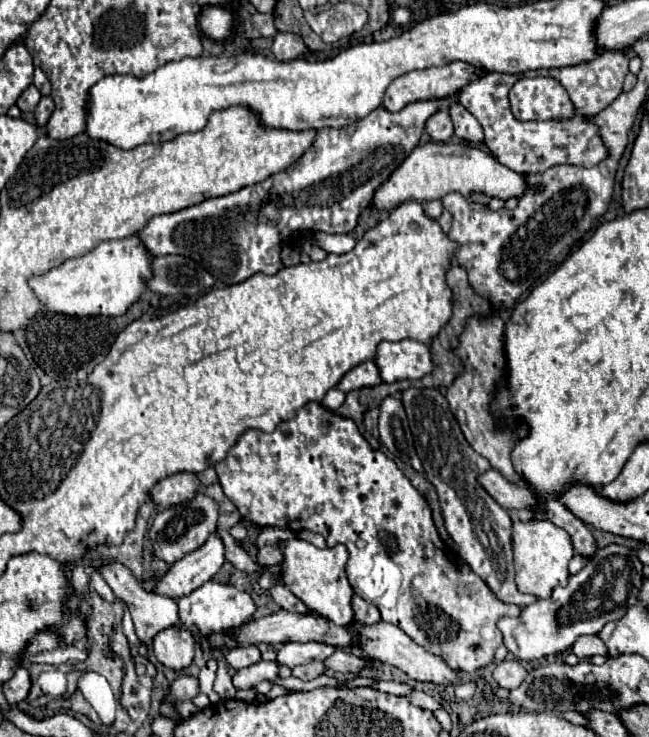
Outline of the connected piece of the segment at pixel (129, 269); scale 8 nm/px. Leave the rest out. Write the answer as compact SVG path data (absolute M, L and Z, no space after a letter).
M139 237L105 241L87 255L69 259L61 267L51 269L43 277L33 277L31 287L39 297L39 301L43 303L43 307L49 311L77 317L91 317L91 315L119 317L147 289L145 283L153 275L151 263L153 255L147 251L145 243Z

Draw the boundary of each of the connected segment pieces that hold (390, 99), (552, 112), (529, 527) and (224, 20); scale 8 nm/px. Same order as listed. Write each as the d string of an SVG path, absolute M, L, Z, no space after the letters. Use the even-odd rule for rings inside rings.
M453 61L449 65L443 67L429 67L429 69L421 69L421 71L409 71L401 77L397 77L385 91L383 95L383 107L387 111L401 111L405 105L413 103L413 101L423 101L423 99L439 99L439 97L451 97L455 93L459 93L467 83L475 81L477 77L481 77L483 71L479 71L477 67L471 67L463 61Z
M519 79L509 91L511 111L519 121L571 119L573 103L557 79Z
M517 521L513 523L513 563L515 563L515 571L517 571L517 587L521 593L529 593L535 595L537 599L549 597L551 591L555 587L565 587L567 579L569 579L569 561L573 559L573 543L571 537L567 535L567 531L563 531L561 527L555 527L551 521Z
M203 7L199 17L201 31L215 41L223 41L229 37L231 21L233 21L233 15L227 7Z

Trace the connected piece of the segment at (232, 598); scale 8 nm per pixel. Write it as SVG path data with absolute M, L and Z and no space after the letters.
M207 581L203 587L199 587L193 593L181 597L177 601L177 605L179 605L179 621L175 623L175 627L187 629L191 633L193 633L193 627L195 627L199 637L207 637L211 633L223 633L227 629L235 629L241 623L245 623L255 611L255 603L249 597L249 593L237 591L235 587L223 585L223 583L217 583L217 581Z

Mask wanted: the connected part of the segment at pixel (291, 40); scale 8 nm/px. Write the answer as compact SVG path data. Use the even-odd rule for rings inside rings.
M277 33L275 41L273 41L273 55L277 61L293 61L297 57L301 57L305 53L305 43L301 39L301 35L295 33Z

